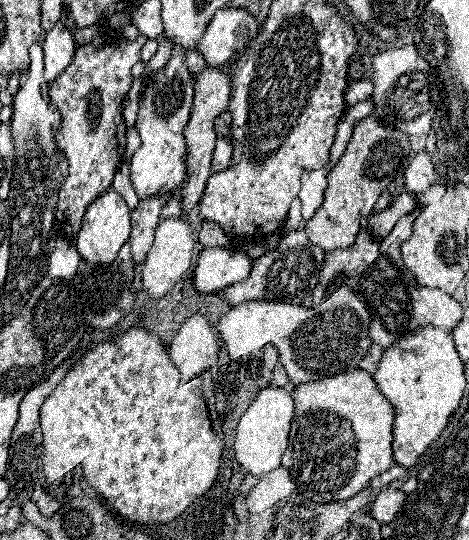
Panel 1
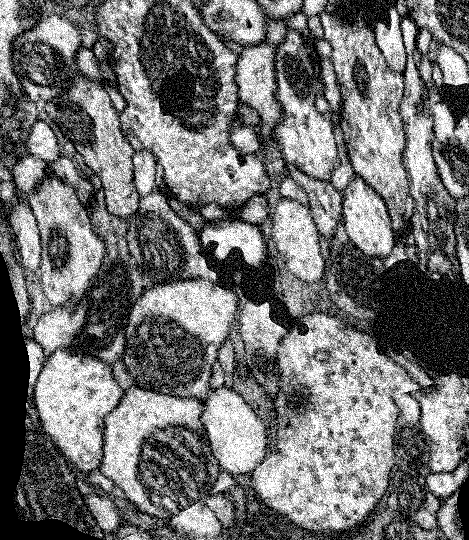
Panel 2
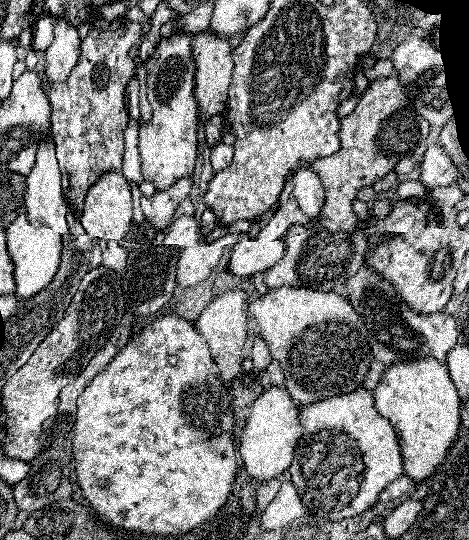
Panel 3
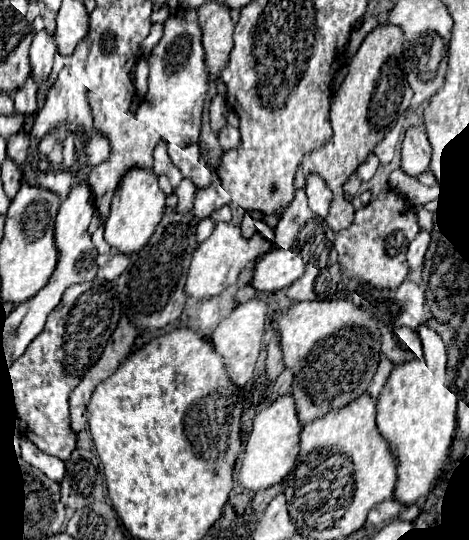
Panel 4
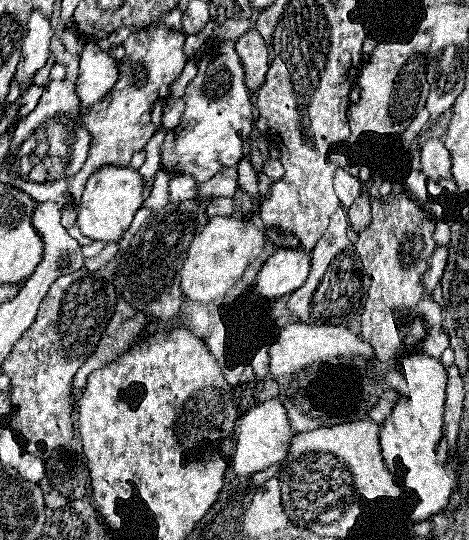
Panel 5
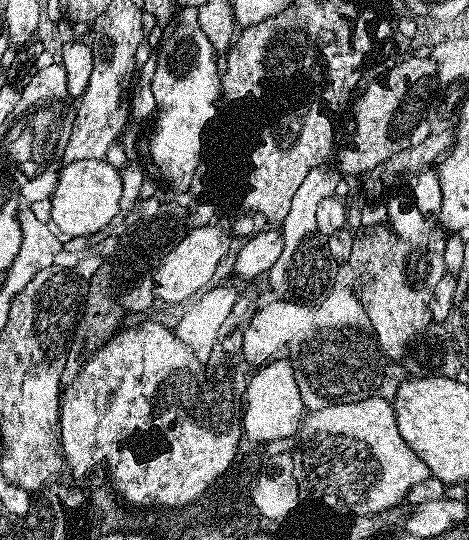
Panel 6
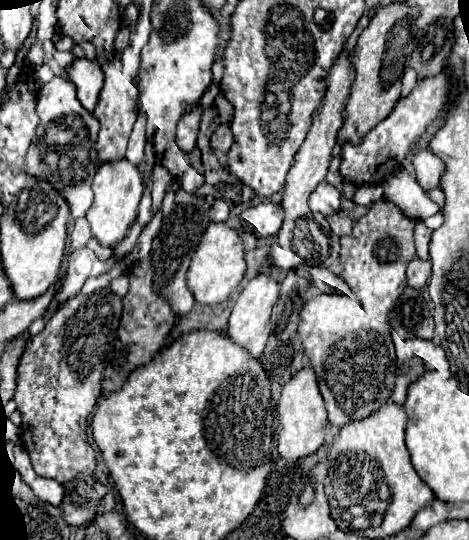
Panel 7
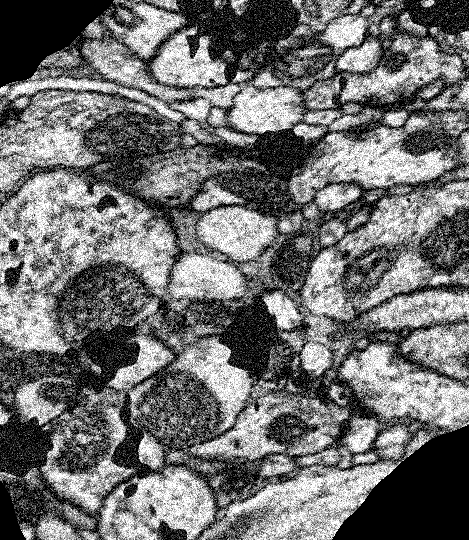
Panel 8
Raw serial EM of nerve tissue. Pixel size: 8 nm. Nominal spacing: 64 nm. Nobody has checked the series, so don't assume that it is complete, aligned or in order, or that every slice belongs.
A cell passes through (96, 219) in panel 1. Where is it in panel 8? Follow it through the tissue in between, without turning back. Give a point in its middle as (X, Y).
(273, 111)

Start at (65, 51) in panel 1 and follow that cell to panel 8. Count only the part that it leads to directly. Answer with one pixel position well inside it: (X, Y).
(366, 57)

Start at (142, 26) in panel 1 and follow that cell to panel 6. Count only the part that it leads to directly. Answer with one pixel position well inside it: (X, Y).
(158, 0)

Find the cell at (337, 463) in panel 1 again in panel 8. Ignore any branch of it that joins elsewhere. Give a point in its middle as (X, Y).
(87, 449)

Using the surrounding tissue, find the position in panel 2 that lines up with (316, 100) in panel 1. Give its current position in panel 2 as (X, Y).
(144, 83)

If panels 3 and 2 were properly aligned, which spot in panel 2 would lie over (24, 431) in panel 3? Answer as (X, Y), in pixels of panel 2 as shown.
(441, 442)

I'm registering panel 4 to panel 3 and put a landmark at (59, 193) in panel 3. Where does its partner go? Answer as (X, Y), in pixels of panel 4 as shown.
(88, 212)

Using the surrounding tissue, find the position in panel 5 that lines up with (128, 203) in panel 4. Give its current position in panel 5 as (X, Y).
(104, 205)

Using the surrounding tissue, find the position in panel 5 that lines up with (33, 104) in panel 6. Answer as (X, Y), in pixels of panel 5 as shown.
(49, 115)

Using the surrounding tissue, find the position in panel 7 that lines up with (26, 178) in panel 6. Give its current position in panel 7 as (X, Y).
(66, 194)

